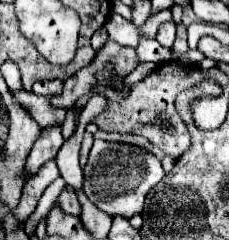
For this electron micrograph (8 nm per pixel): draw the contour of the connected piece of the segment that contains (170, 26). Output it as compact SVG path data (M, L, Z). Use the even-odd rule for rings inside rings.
M167 21L160 25L156 40L164 47L172 48L176 38L176 24L174 21Z

